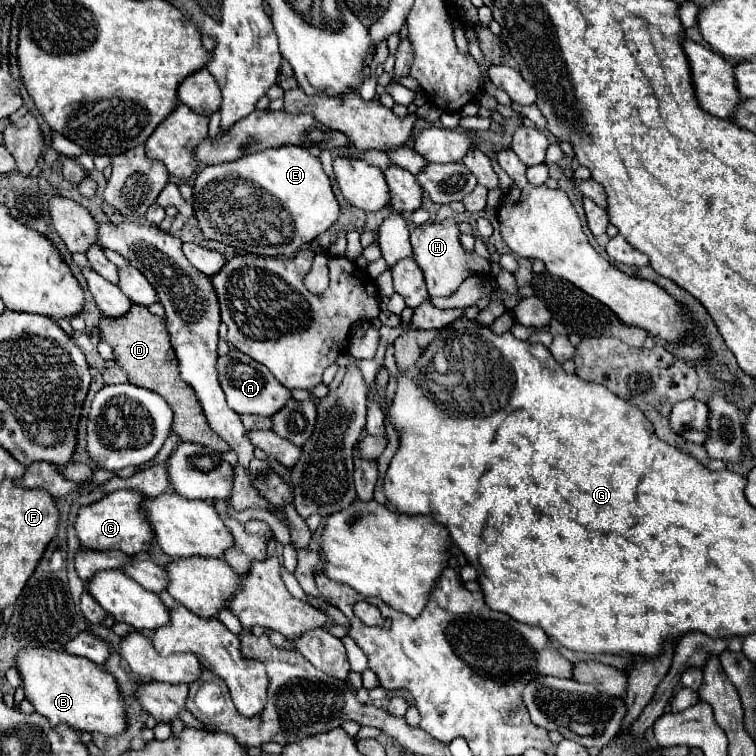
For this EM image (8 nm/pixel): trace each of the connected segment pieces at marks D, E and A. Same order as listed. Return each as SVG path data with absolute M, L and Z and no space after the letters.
M135 305L123 319L103 319L101 339L113 347L115 361L127 371L129 381L159 393L163 399L167 399L167 403L171 403L175 411L173 433L177 433L181 441L199 443L219 453L229 451L229 445L207 425L207 417L199 405L195 391L179 377L179 361L173 351L167 323L163 317L149 313L149 309L143 305Z
M295 145L205 167L195 179L193 197L205 237L263 257L291 257L339 219L339 203L319 157Z
M231 349L225 357L219 357L217 367L219 367L221 387L227 395L227 403L239 415L253 413L253 415L261 415L261 417L273 417L291 399L291 391L287 387L283 387L265 365L253 361L251 357L243 355L237 349Z

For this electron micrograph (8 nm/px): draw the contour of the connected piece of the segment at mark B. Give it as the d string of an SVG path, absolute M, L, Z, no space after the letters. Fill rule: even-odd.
M25 649L17 657L17 669L23 677L25 697L33 703L37 713L51 721L51 725L67 723L75 731L103 733L105 737L119 735L127 729L127 707L117 679L97 663L69 655L67 651Z

